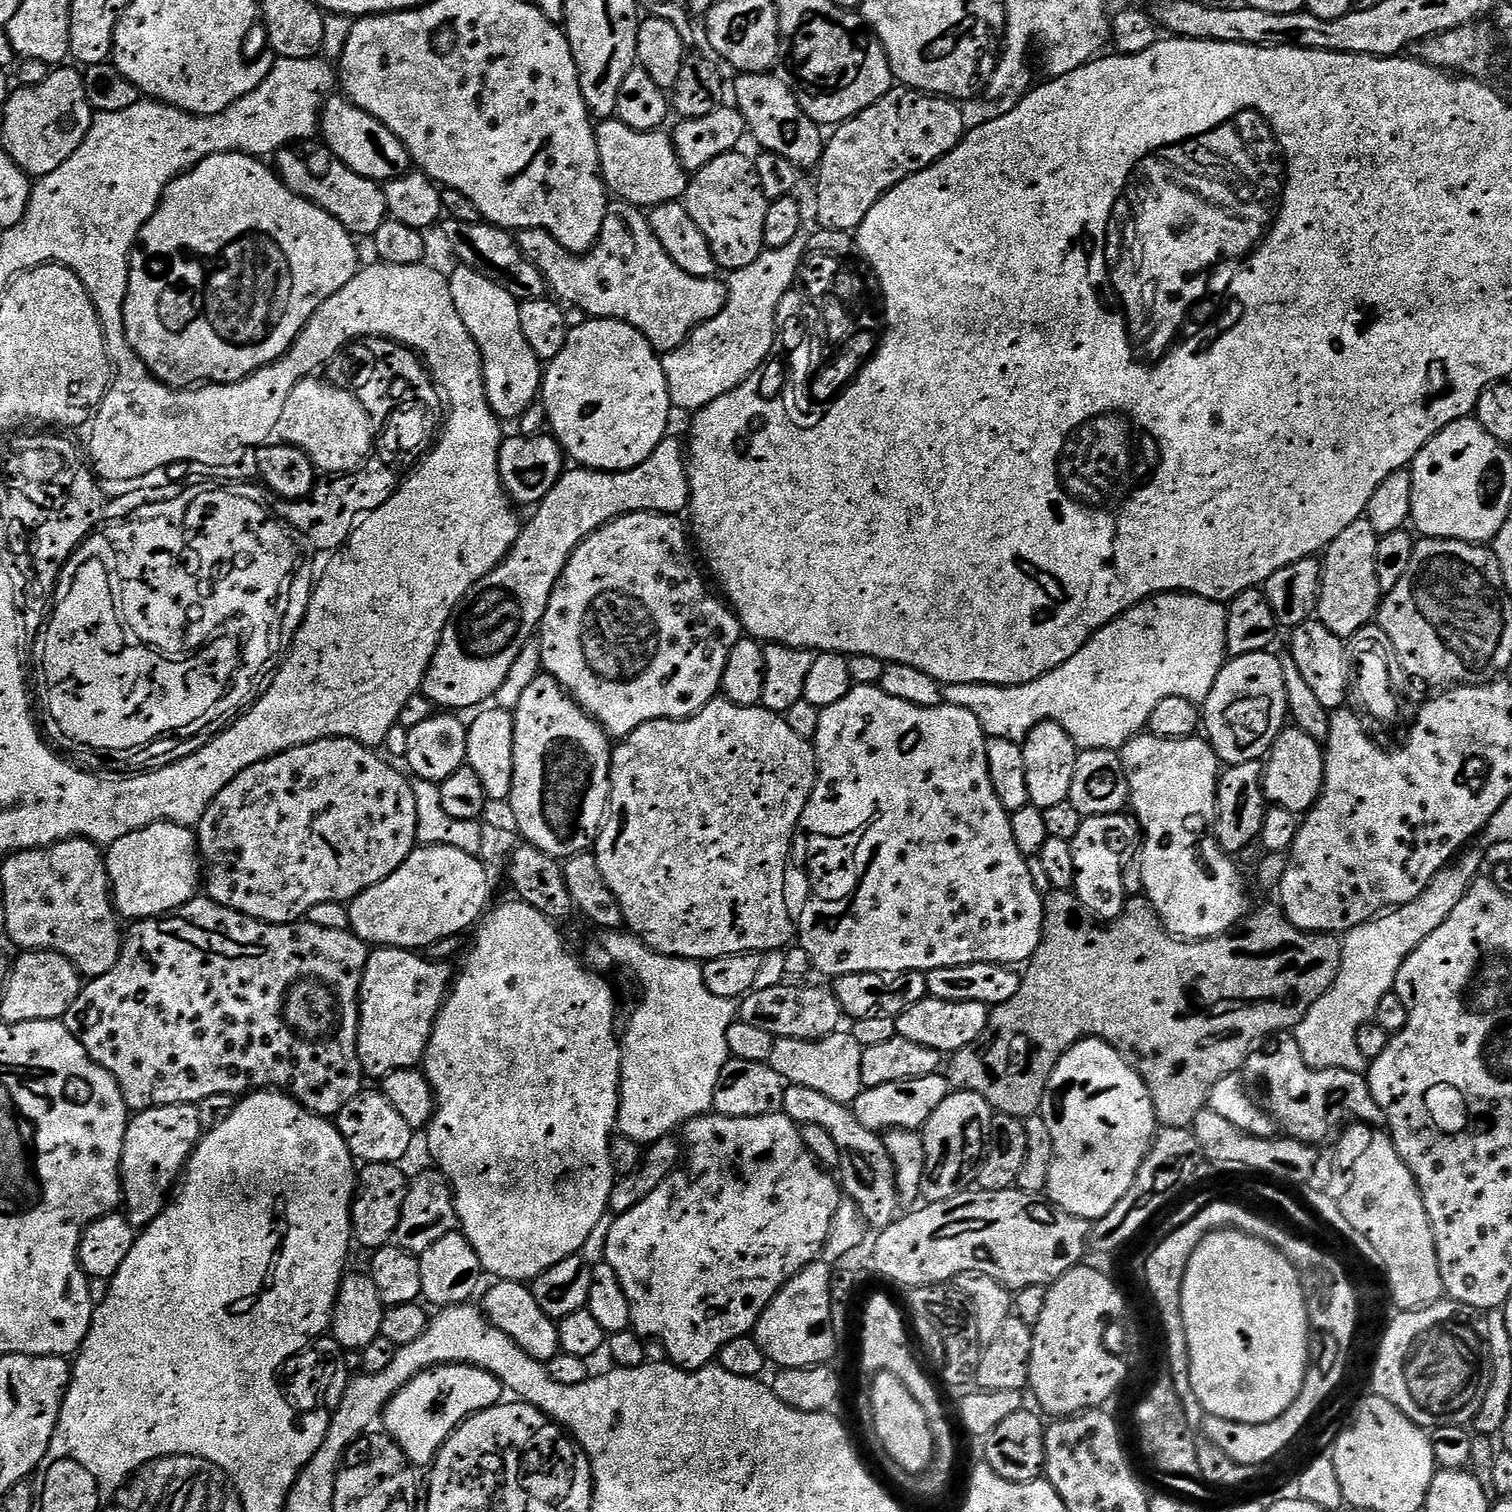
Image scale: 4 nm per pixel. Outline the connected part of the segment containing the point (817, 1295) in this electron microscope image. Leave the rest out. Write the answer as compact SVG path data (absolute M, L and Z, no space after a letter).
M823 1262L807 1264L780 1287L776 1297L769 1302L758 1318L754 1338L769 1361L781 1368L814 1368L824 1366L836 1352L838 1337L832 1325L832 1299L830 1282L833 1265Z

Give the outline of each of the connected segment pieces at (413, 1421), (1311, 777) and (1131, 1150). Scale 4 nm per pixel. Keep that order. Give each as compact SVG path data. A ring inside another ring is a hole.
M439 1364L437 1368L428 1368L419 1372L414 1379L398 1394L394 1394L391 1402L384 1407L382 1417L383 1431L395 1440L403 1450L405 1458L412 1466L418 1464L431 1465L440 1452L441 1446L452 1436L452 1433L475 1412L481 1412L487 1408L493 1408L505 1399L506 1389L500 1379L481 1368L475 1368L473 1364Z
M1285 727L1266 753L1266 763L1264 764L1265 801L1293 810L1307 810L1315 806L1323 785L1324 749L1321 741L1310 738L1310 734L1306 734L1298 727Z
M1081 1040L1080 1043L1075 1044L1073 1048L1061 1058L1058 1062L1058 1066L1054 1070L1054 1074L1050 1074L1050 1082L1044 1091L1044 1097L1040 1103L1038 1115L1046 1122L1046 1130L1048 1131L1049 1138L1052 1140L1050 1178L1048 1179L1046 1189L1047 1199L1051 1200L1053 1204L1058 1205L1062 1210L1066 1210L1070 1214L1074 1214L1083 1220L1095 1222L1102 1219L1106 1214L1109 1214L1110 1210L1114 1209L1118 1201L1122 1200L1122 1196L1133 1186L1138 1168L1140 1164L1142 1164L1149 1145L1158 1131L1156 1111L1152 1109L1152 1099L1148 1093L1147 1086L1142 1082L1140 1075L1136 1073L1109 1044L1105 1044L1103 1040Z

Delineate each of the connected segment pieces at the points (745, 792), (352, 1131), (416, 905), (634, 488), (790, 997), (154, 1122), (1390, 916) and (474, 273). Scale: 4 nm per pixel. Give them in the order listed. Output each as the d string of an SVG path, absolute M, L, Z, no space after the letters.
M717 698L709 702L706 706L702 706L702 710L698 710L693 716L687 716L681 720L651 720L635 728L629 736L623 737L612 750L612 798L610 801L610 815L605 819L604 826L596 838L594 851L596 854L596 865L606 882L606 886L610 886L614 898L618 898L618 902L622 906L622 914L624 915L624 924L627 931L631 932L634 936L639 936L654 951L660 952L663 956L676 956L679 960L703 962L713 960L714 958L722 958L726 954L742 954L743 952L769 954L768 952L778 951L777 953L779 953L781 950L787 949L794 940L794 922L790 918L790 910L786 910L784 883L789 874L788 862L792 854L792 838L796 835L796 827L802 818L802 810L806 810L806 802L812 795L812 787L815 784L816 753L813 745L809 741L798 738L798 734L794 734L794 730L790 730L790 726L786 726L781 713L772 712L769 708L763 706L747 708L746 706L738 706L734 702L723 698Z
M361 1090L334 1117L337 1130L357 1161L364 1164L400 1164L412 1148L414 1129L406 1126L406 1118L394 1110L390 1098L379 1090Z
M446 844L418 846L394 874L347 905L349 929L369 946L409 950L423 950L442 938L464 934L489 907L488 872L480 860L479 855Z
M675 434L665 436L663 442L654 450L654 454L650 454L650 458L646 458L646 462L642 462L638 466L634 466L625 472L595 472L592 468L582 468L572 466L565 471L564 475L558 478L558 482L550 490L550 494L546 494L546 498L535 505L533 514L529 520L521 527L518 538L514 542L514 546L504 555L504 560L498 564L494 570L490 570L490 574L486 574L486 578L482 578L475 584L472 589L463 598L460 599L456 609L452 612L452 616L446 622L446 626L442 630L442 638L436 647L434 658L430 662L430 666L424 675L424 681L420 687L422 695L428 699L437 709L440 710L460 710L456 708L472 708L479 709L481 706L487 705L491 698L499 697L502 686L508 680L510 674L510 666L514 666L518 662L518 658L524 654L525 648L533 643L534 637L537 635L540 627L540 620L546 614L546 606L552 597L552 591L556 589L557 582L560 581L562 570L568 565L568 559L574 554L574 550L583 542L590 534L594 534L602 526L606 526L610 521L616 520L619 516L626 514L634 514L635 512L661 512L667 516L680 516L688 512L688 500L690 498L690 486L688 485L688 469L686 467L686 448Z
M784 982L769 988L757 987L738 1004L738 1019L749 1026L759 1026L773 1038L820 1040L841 1027L842 1013L835 991L828 988L811 988L808 982Z
M171 1104L147 1108L144 1112L135 1113L129 1119L128 1129L124 1135L124 1153L120 1159L120 1187L122 1208L133 1228L142 1230L150 1222L154 1222L154 1218L158 1218L158 1214L164 1211L169 1203L170 1193L181 1179L184 1165L188 1163L200 1142L202 1135L200 1111L201 1109L195 1104Z
M1464 850L1459 853L1458 859L1443 868L1410 902L1393 907L1379 916L1367 920L1362 926L1354 926L1350 931L1343 933L1342 962L1338 970L1338 978L1310 1006L1310 1010L1300 1019L1294 1029L1294 1035L1298 1046L1302 1050L1302 1058L1311 1068L1345 1068L1351 1072L1364 1072L1366 1061L1358 1051L1358 1026L1369 1023L1375 1017L1378 1010L1378 1001L1386 993L1393 991L1396 987L1398 970L1402 970L1402 962L1410 958L1418 946L1450 914L1454 914L1454 906L1462 902L1468 887L1481 875L1480 867L1484 864L1484 856L1480 852L1468 852Z
M456 266L448 276L448 285L458 315L466 322L466 330L470 330L470 338L474 338L480 351L486 398L494 414L504 422L519 421L526 406L537 403L542 392L542 361L530 350L530 342L522 334L522 322L518 322L521 301L515 300L498 281L473 268Z

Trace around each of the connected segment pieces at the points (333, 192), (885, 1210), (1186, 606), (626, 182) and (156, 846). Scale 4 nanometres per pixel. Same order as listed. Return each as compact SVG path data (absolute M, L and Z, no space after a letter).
M319 139L298 140L294 144L287 144L274 154L275 160L274 171L291 192L326 210L326 214L342 222L342 226L353 237L373 236L378 226L389 219L383 187L377 181L362 178L362 174L354 174L354 170L343 164Z
M788 1084L782 1094L782 1111L801 1126L822 1126L822 1130L826 1130L826 1134L834 1138L834 1146L838 1146L840 1151L838 1180L842 1185L843 1195L857 1203L869 1229L879 1230L890 1226L893 1220L897 1219L902 1203L895 1186L894 1166L881 1137L862 1126L862 1122L858 1122L849 1105L834 1102L834 1098L826 1098L826 1094L812 1090L810 1086Z
M1162 592L1099 628L1070 662L1062 662L1062 666L1034 682L1018 686L949 684L944 689L944 699L962 710L970 710L970 714L978 718L985 737L1022 742L1034 726L1052 720L1070 734L1077 749L1115 752L1147 729L1150 714L1154 714L1154 706L1158 706L1162 698L1202 702L1210 690L1214 690L1214 682L1226 663L1227 621L1228 609L1221 601L1193 596L1190 592Z
M615 118L595 125L600 175L615 199L630 202L635 208L651 210L659 204L683 201L690 174L682 166L671 135L667 131L643 132L626 126Z
M161 822L134 830L107 849L106 859L114 907L128 922L176 911L197 895L196 887L202 884L198 836L191 827L182 824Z

